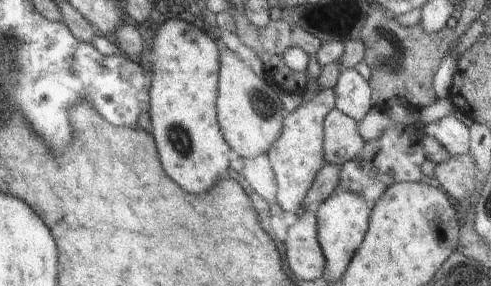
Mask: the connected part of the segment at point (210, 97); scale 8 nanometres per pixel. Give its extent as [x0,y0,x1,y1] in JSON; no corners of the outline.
[150,17,229,193]

